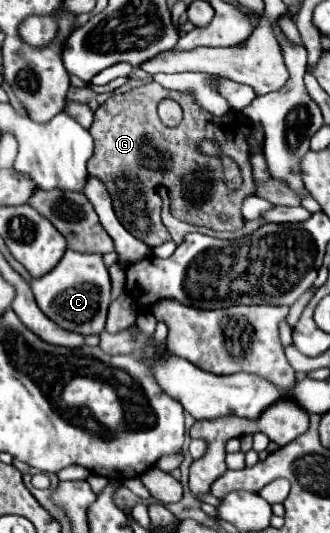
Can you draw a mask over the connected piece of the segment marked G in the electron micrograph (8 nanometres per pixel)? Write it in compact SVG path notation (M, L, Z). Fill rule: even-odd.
M148 82L140 88L132 88L126 94L116 94L94 112L94 122L90 128L90 134L94 138L94 154L88 160L88 174L106 184L114 202L114 212L118 212L118 220L122 220L122 226L150 248L156 248L170 240L170 234L160 220L160 186L168 190L170 206L174 218L178 220L184 220L192 226L226 232L234 232L244 226L244 218L240 214L242 202L244 198L256 194L250 164L250 146L246 138L238 138L232 128L216 124L222 122L210 116L208 110L200 108L190 94L166 90L158 82ZM164 98L176 100L184 110L184 120L176 128L164 126L158 118L156 106ZM202 138L218 140L224 154L236 160L244 178L240 188L226 188L222 162L218 158L208 158L196 150ZM218 214L228 214L230 220L222 222L218 220Z

